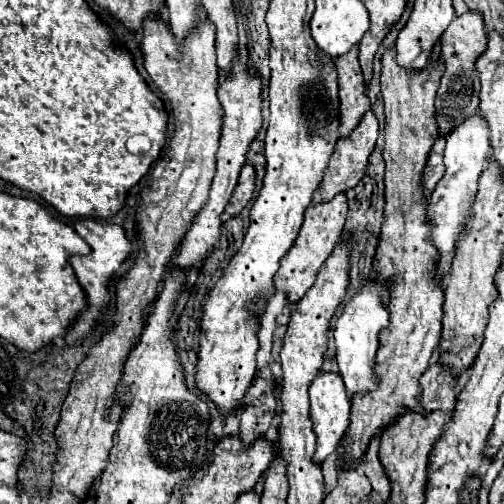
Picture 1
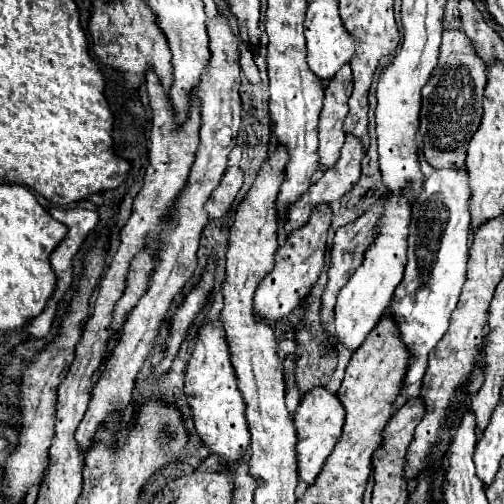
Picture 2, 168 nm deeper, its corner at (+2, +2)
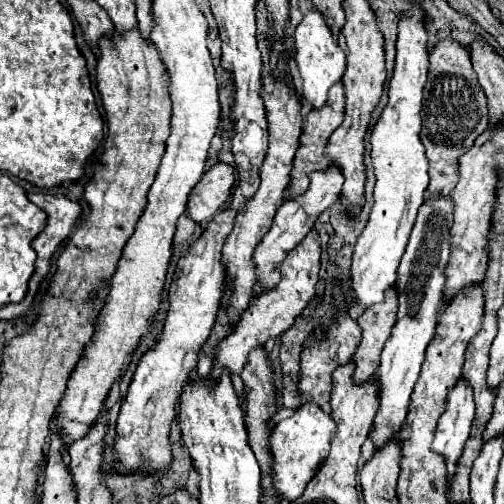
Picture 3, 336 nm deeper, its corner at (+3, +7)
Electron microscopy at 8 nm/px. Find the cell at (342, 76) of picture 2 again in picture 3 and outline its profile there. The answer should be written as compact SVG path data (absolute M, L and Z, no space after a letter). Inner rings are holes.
M338 81L336 85L332 85L330 93L328 93L328 101L324 103L322 109L312 109L306 117L306 125L304 125L304 131L302 131L302 137L300 137L300 149L296 153L296 159L294 159L294 169L292 169L292 181L290 181L290 191L292 191L292 197L294 195L300 195L304 193L304 189L308 189L310 185L310 173L312 171L322 171L328 167L328 157L324 157L324 147L328 143L328 137L332 135L332 131L340 125L344 117L344 85L342 81Z

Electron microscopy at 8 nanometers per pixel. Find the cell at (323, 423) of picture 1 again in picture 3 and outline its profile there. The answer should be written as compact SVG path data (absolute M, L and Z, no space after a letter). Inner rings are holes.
M316 403L300 405L292 417L280 421L272 429L270 441L270 451L274 455L272 471L276 473L276 489L280 493L280 499L292 501L304 493L308 481L316 475L316 469L324 463L324 457L328 457L332 433L336 433L336 423L332 421L332 415L320 409Z

